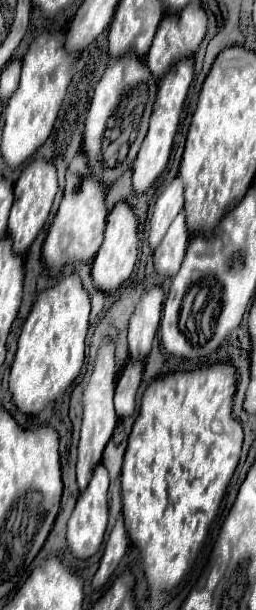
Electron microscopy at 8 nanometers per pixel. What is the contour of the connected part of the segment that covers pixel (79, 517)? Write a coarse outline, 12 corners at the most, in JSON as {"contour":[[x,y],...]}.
{"contour":[[97,465],[67,521],[67,543],[89,559],[107,529],[109,475]]}

